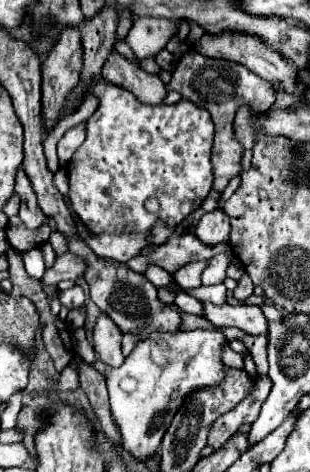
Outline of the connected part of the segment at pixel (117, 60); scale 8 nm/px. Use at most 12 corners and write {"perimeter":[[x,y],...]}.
{"perimeter":[[112,50],[102,78],[144,104],[160,104],[166,86],[136,60]]}

